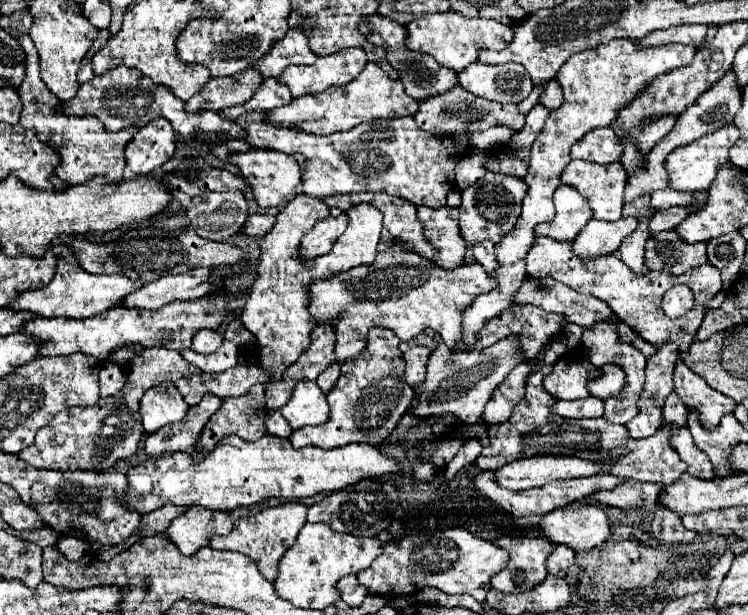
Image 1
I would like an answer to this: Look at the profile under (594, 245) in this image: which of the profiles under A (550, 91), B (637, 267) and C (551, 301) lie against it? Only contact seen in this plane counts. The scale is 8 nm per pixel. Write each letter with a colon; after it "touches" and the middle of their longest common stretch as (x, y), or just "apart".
A: apart
B: touches (628, 236)
C: apart

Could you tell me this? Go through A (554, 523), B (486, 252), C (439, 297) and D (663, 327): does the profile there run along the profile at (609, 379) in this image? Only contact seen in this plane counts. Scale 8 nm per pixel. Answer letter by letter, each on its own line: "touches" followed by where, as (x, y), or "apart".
A: apart
B: apart
C: apart
D: apart

